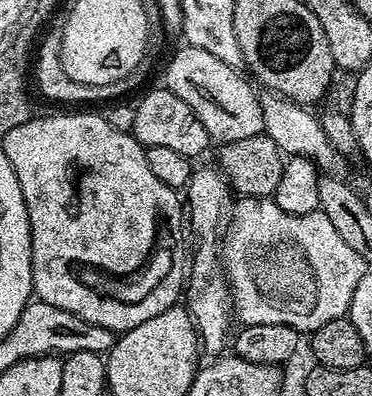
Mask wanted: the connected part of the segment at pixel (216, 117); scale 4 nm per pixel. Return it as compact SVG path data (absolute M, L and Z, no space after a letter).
M187 45L181 48L181 51L173 53L172 60L164 67L163 86L174 93L174 97L182 97L182 101L194 109L198 121L206 125L209 140L216 142L217 139L217 144L223 145L264 134L257 88L247 78L244 80L237 68L226 65L226 61L218 61L218 57L206 53L206 49Z

